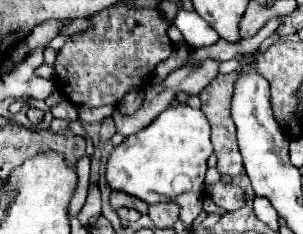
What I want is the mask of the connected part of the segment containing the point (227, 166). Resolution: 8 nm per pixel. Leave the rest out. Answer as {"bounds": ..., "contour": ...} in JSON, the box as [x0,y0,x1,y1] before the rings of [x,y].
{"bounds":[202,73,244,177],"contour":[[[236,73],[214,77],[202,91],[202,111],[212,127],[212,145],[218,155],[218,171],[222,175],[238,177],[244,169],[242,157],[236,145],[236,131],[230,117],[230,101],[232,101],[232,83]]]}

